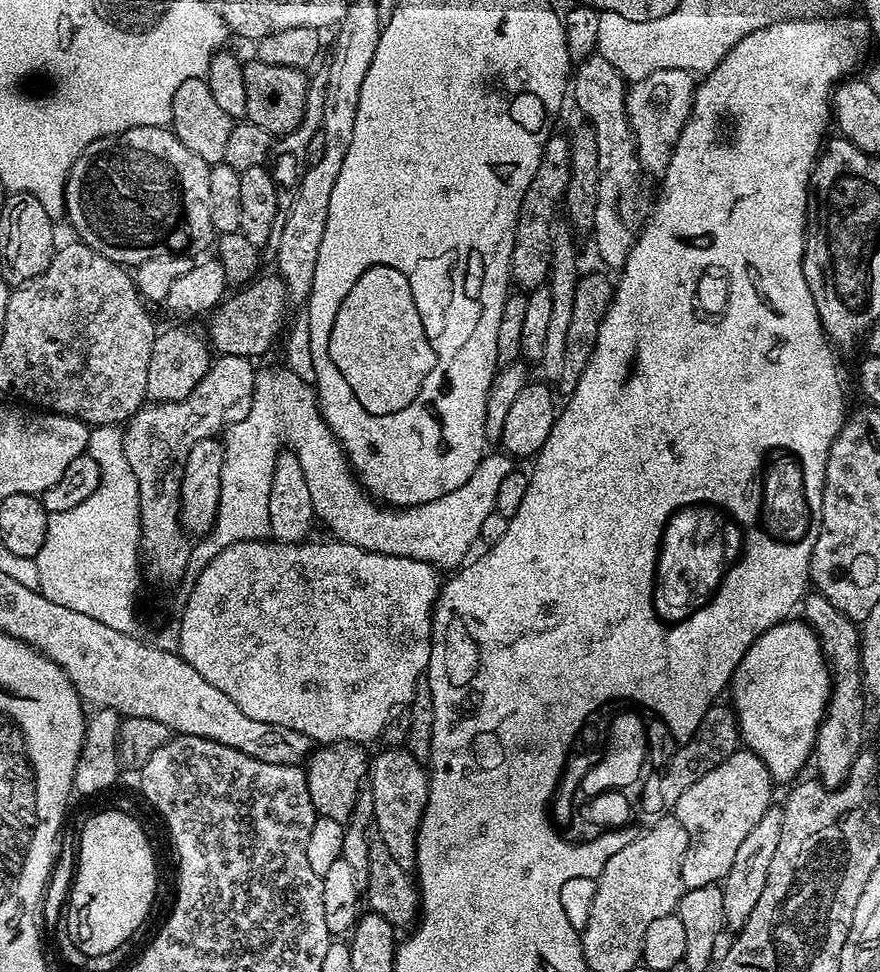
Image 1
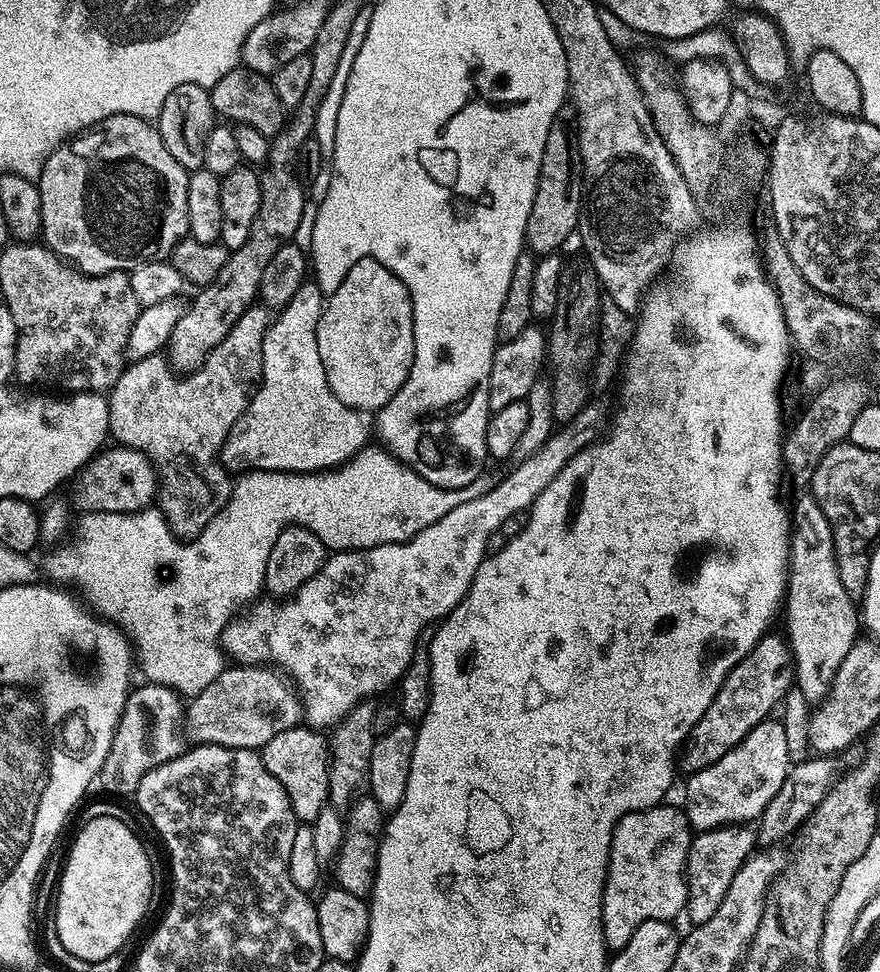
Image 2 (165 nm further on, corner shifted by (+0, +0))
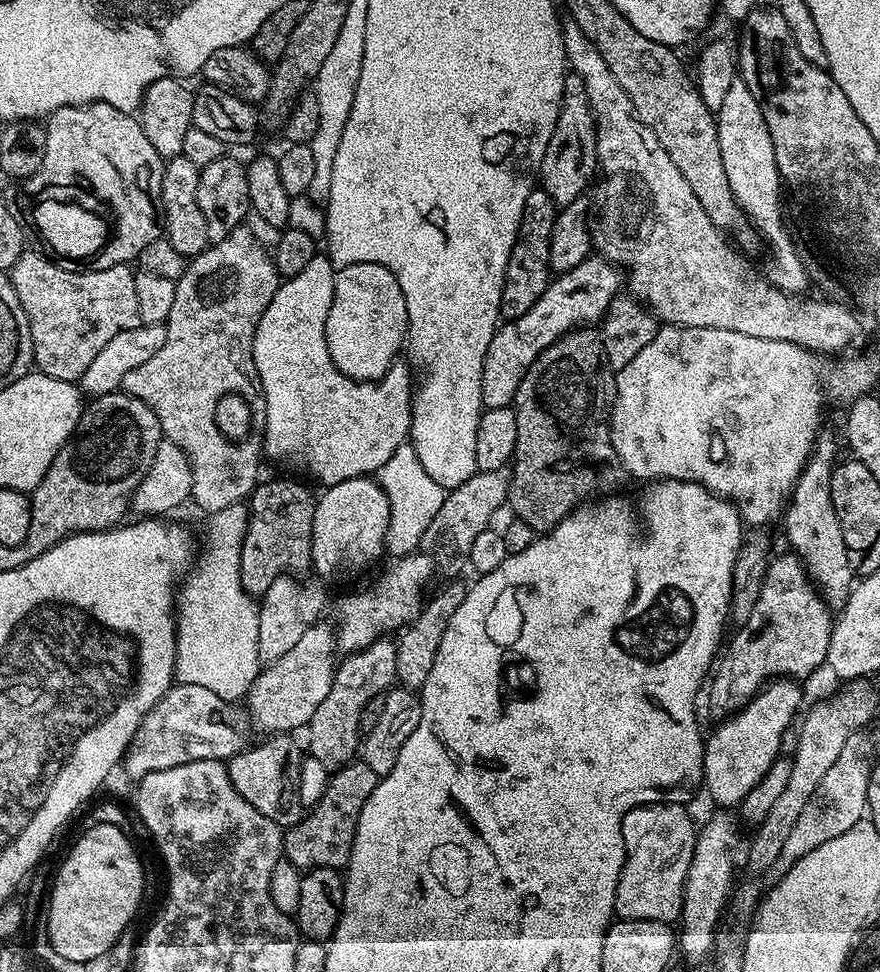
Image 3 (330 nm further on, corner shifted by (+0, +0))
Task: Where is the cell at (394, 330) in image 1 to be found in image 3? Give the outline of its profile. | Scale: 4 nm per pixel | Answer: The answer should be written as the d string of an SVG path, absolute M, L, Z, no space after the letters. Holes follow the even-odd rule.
M352 263L335 273L334 298L327 314L326 330L327 346L331 360L338 366L340 372L352 380L361 383L375 383L383 379L392 363L397 359L399 348L403 347L408 330L408 311L402 288L388 267L377 263Z

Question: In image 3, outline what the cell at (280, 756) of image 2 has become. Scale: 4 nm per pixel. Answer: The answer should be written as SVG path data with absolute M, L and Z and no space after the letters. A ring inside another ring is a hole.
M276 734L265 744L257 748L245 747L243 752L227 761L228 776L232 784L258 810L258 814L266 814L281 829L287 830L300 823L302 819L302 805L300 803L300 762L302 752L296 749L293 737L288 734Z

